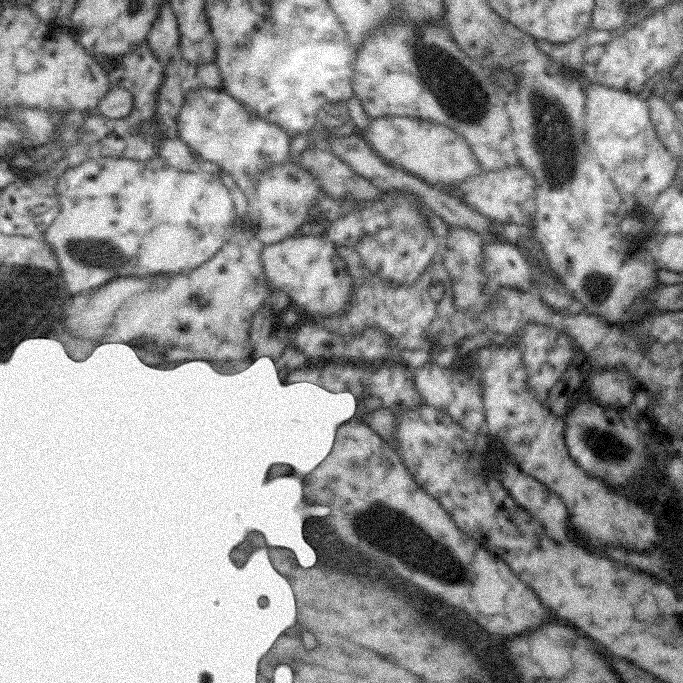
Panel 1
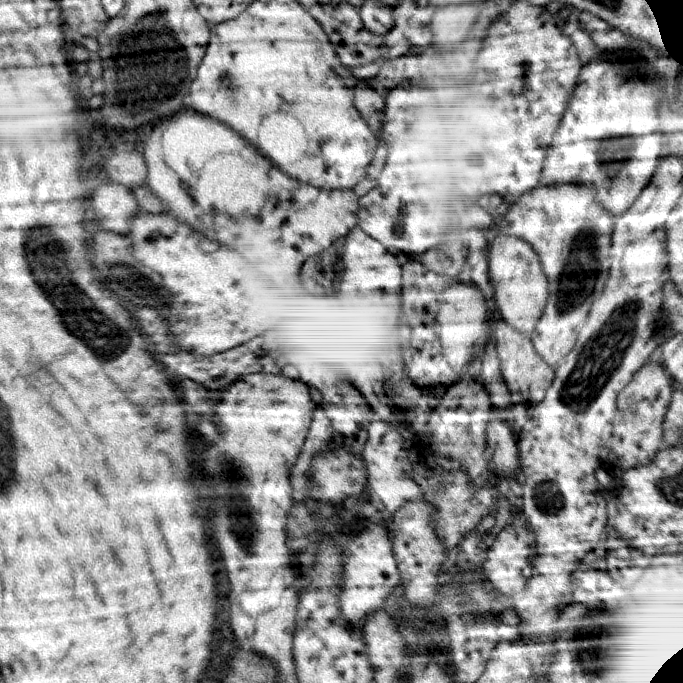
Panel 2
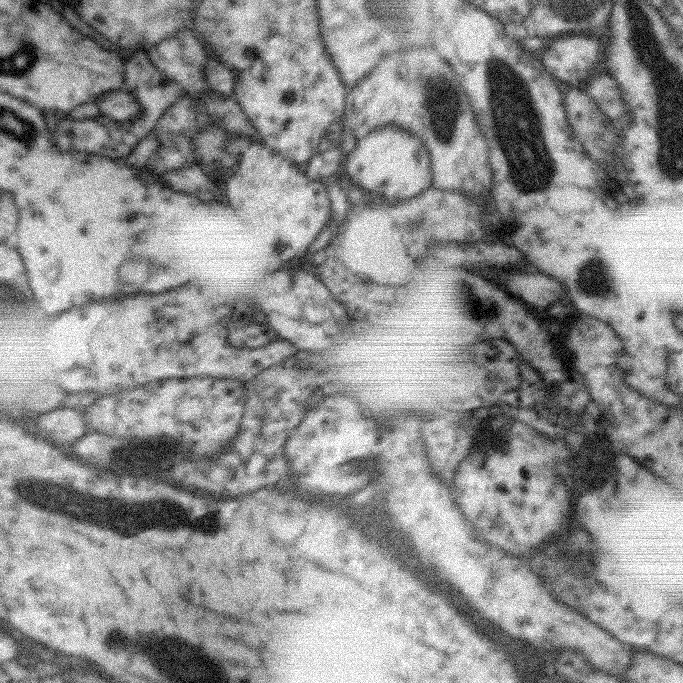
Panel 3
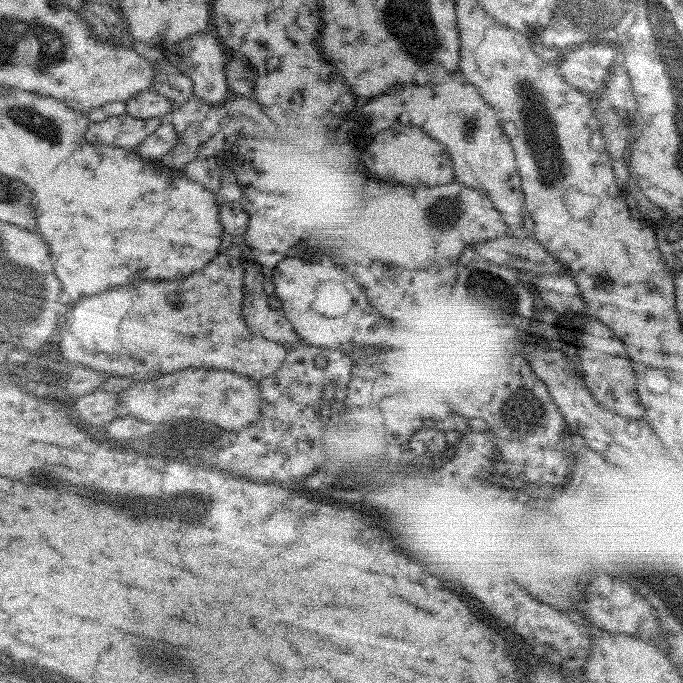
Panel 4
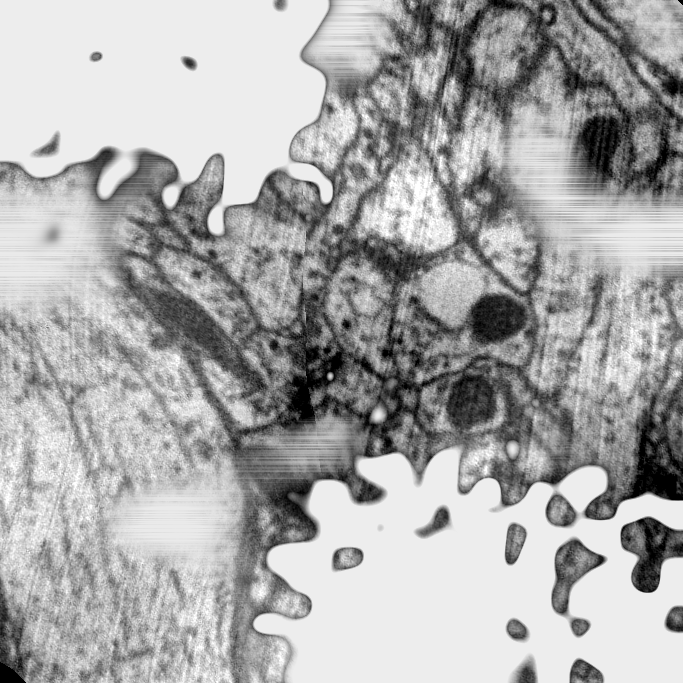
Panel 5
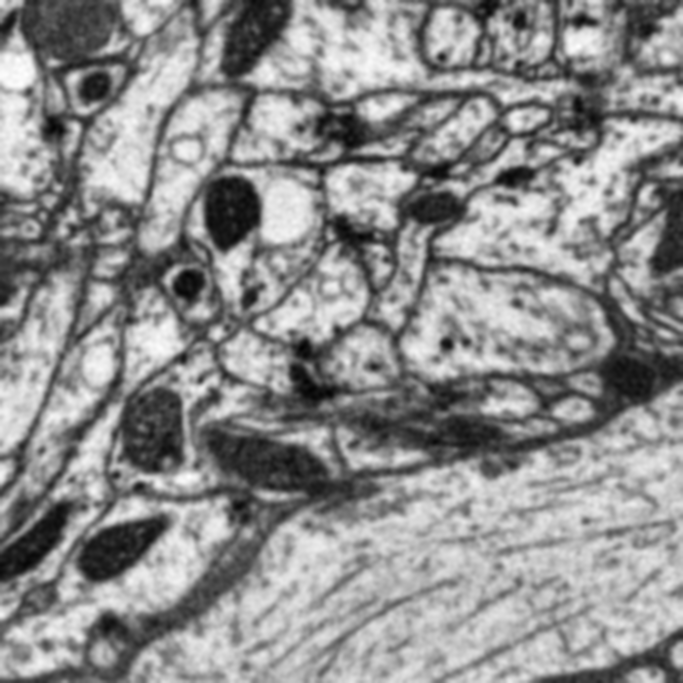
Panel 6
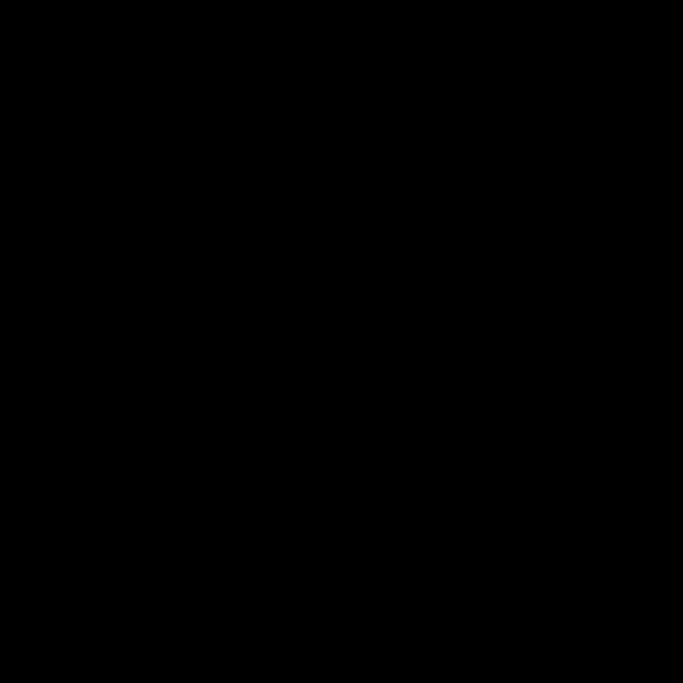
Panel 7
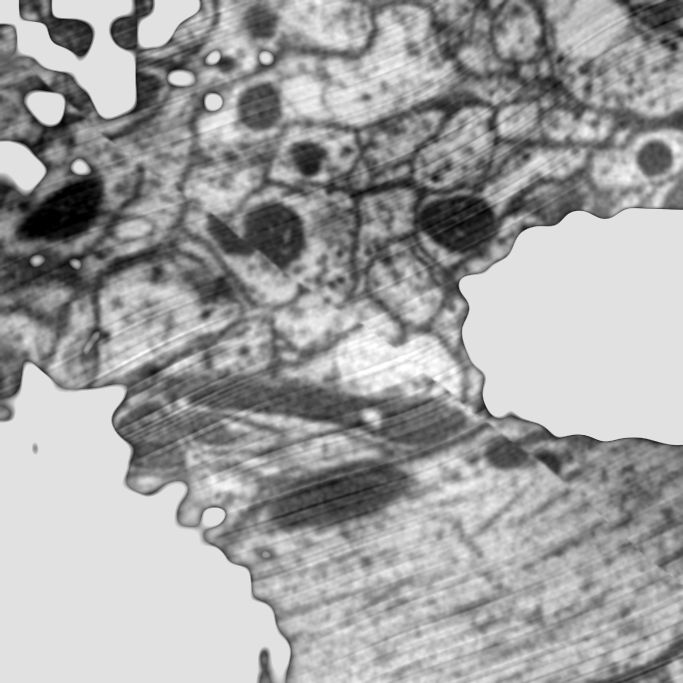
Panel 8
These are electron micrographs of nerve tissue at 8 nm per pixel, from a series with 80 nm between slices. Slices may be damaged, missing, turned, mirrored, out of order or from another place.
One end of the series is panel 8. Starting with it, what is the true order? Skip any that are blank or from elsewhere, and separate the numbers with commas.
8, 6, 5, 4, 3, 2, 1

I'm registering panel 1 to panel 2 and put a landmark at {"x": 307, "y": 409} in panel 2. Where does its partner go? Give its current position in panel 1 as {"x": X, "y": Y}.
{"x": 371, "y": 429}

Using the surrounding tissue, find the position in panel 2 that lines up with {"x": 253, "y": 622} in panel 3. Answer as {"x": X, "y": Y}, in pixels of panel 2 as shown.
{"x": 66, "y": 438}

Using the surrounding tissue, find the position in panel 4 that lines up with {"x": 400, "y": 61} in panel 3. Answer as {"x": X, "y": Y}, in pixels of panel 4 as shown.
{"x": 421, "y": 76}

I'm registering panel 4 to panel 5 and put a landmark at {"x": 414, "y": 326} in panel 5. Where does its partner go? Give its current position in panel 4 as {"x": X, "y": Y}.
{"x": 390, "y": 281}

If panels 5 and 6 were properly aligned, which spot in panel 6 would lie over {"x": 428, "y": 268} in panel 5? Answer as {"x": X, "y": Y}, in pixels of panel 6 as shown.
{"x": 318, "y": 214}

